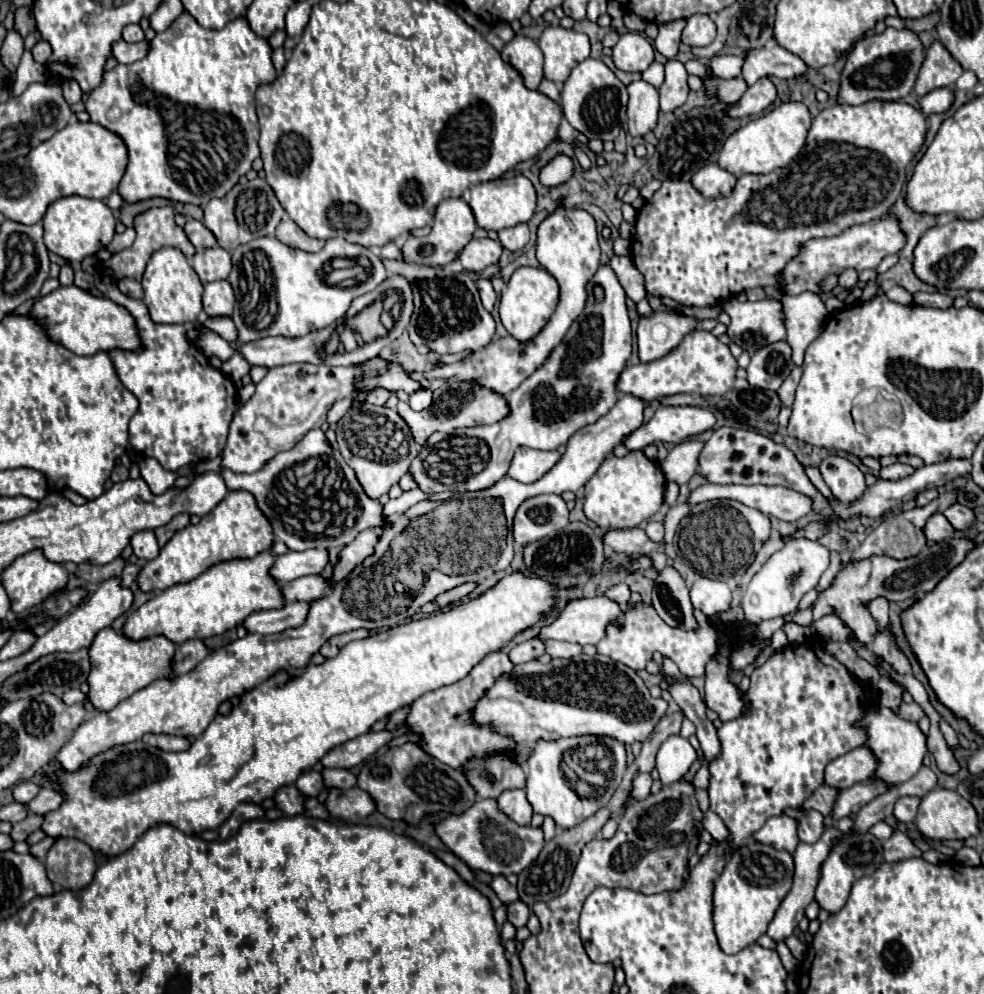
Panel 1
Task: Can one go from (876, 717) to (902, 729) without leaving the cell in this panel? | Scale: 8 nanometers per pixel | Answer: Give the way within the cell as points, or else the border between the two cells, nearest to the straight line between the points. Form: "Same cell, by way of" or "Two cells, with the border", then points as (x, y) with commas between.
Same cell, by way of (891, 723)

